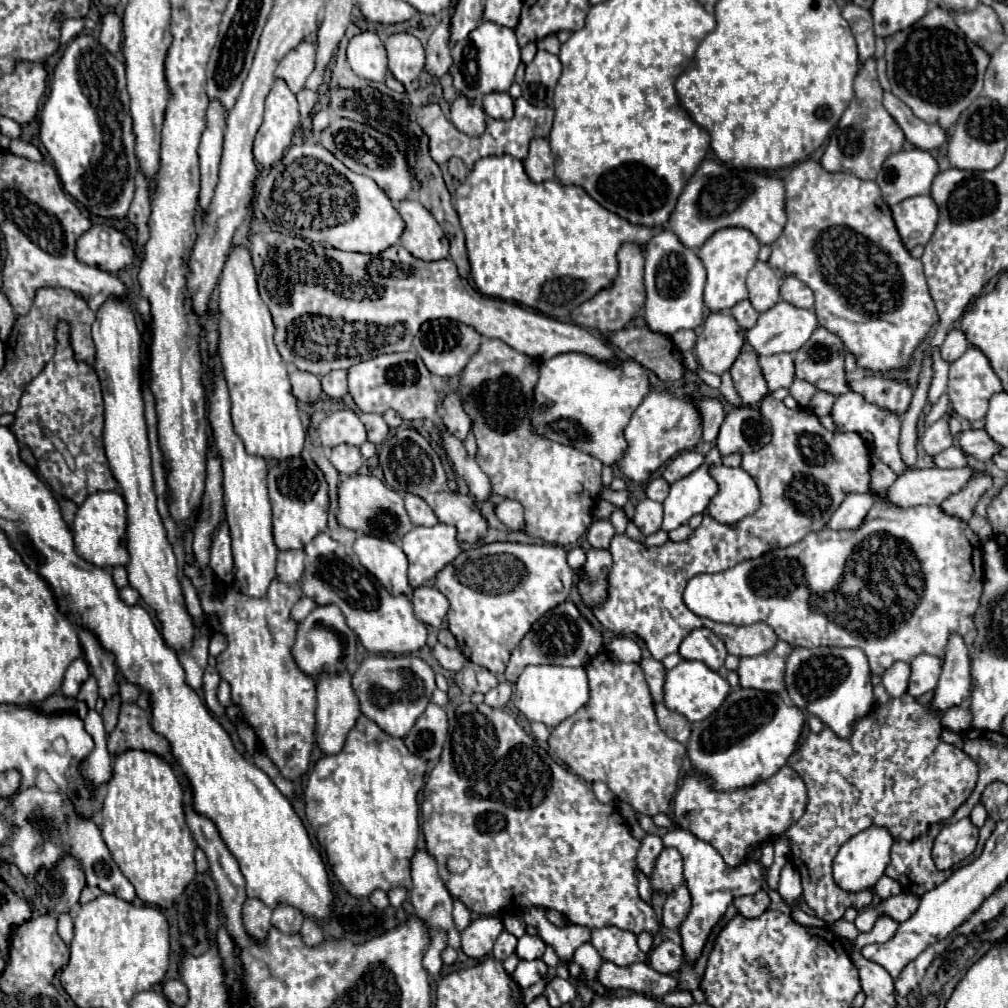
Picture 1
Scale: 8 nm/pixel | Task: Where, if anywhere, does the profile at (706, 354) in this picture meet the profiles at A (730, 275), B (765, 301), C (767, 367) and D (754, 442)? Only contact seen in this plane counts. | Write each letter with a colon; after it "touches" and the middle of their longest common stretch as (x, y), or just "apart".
A: touches (718, 311)
B: apart
C: apart
D: apart

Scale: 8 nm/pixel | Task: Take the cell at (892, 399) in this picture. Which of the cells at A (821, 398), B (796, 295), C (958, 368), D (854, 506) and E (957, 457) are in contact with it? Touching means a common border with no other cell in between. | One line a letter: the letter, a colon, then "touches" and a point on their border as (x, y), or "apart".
A: apart
B: apart
C: apart
D: apart
E: apart

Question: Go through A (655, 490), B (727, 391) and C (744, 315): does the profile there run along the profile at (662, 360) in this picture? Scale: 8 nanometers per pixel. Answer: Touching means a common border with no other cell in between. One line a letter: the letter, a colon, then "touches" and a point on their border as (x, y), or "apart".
A: apart
B: apart
C: apart

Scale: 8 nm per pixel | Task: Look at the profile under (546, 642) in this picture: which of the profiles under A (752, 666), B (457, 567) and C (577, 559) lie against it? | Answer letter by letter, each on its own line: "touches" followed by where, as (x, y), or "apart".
A: apart
B: touches (528, 632)
C: apart

